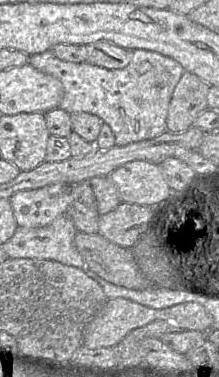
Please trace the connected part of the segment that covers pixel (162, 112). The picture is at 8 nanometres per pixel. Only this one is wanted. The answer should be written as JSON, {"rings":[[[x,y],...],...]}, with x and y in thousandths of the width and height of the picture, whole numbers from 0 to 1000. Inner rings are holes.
{"rings":[[[612,133],[603,156],[566,183],[511,186],[406,167],[329,167],[260,154],[233,138],[160,143],[132,151],[174,188],[265,210],[292,236],[292,252],[265,286],[315,302],[393,297],[447,308],[493,329],[525,361],[525,387],[712,366],[763,347],[763,302],[799,231],[849,191],[795,156],[671,133]]]}

